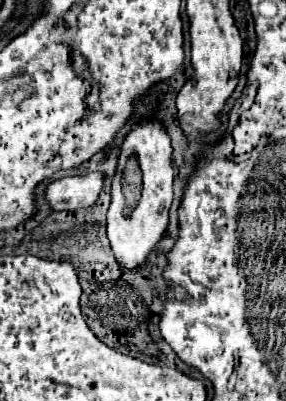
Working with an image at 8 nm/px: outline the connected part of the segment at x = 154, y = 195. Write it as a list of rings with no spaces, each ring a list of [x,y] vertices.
[[[143,122],[135,126],[121,146],[119,164],[123,166],[127,160],[135,160],[143,174],[143,194],[139,206],[133,210],[131,216],[123,214],[125,198],[121,192],[121,174],[113,178],[113,198],[111,208],[107,212],[107,238],[111,242],[113,256],[117,264],[125,270],[143,268],[151,250],[163,238],[167,224],[169,224],[169,208],[173,204],[173,166],[171,166],[171,140],[159,122]]]

